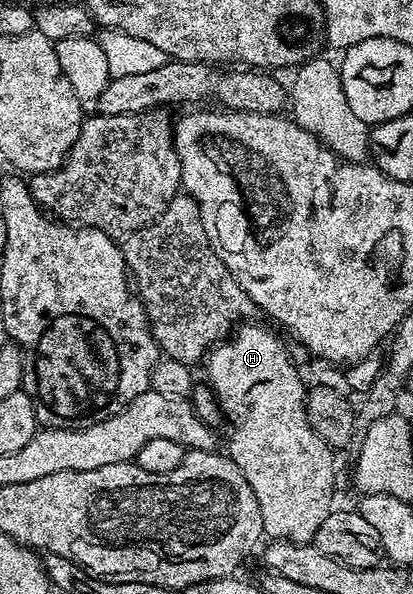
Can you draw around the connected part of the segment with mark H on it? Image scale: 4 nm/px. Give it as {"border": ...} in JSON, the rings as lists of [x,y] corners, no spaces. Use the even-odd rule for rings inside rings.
{"border":[[[251,322],[240,323],[230,338],[216,344],[207,353],[206,383],[214,392],[225,420],[227,416],[231,423],[231,441],[226,451],[257,498],[264,537],[288,540],[291,544],[309,544],[314,541],[317,530],[321,530],[321,522],[325,522],[333,510],[331,499],[335,496],[336,453],[307,420],[305,383],[299,377],[286,346],[269,329],[247,323]]]}

